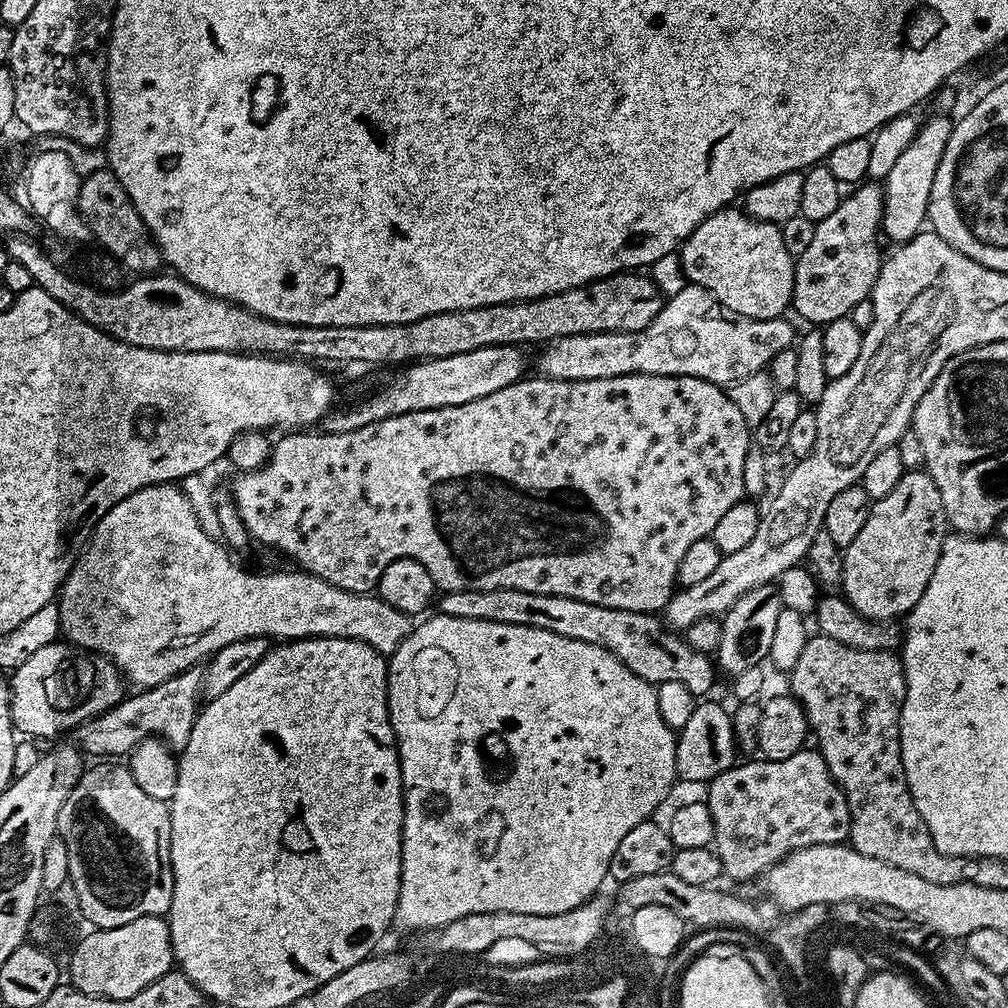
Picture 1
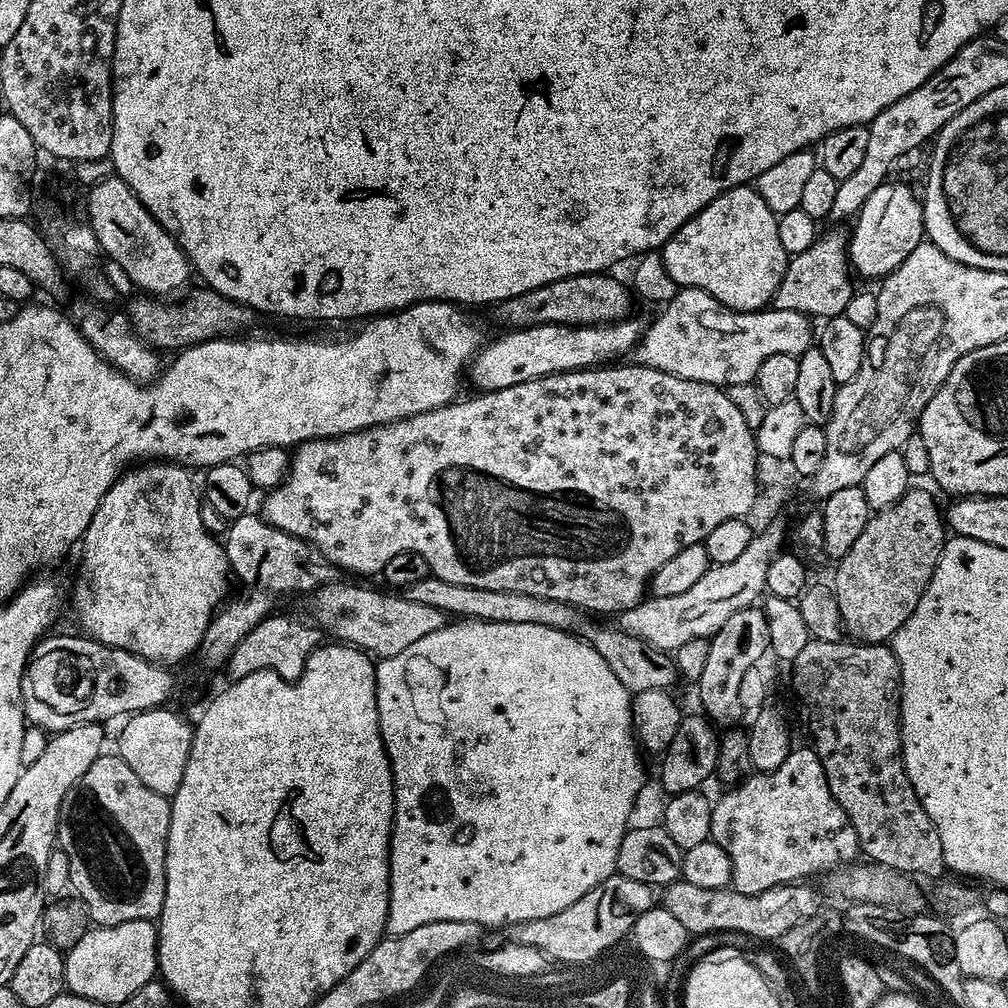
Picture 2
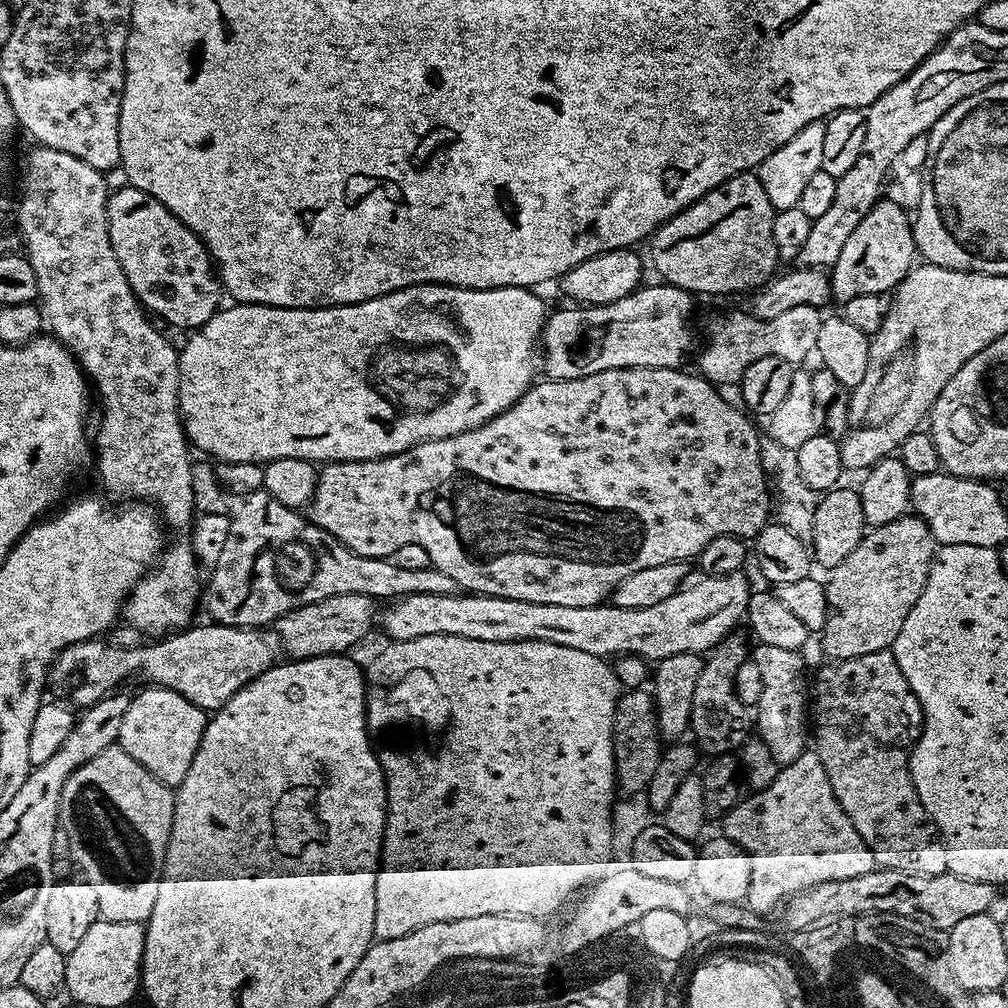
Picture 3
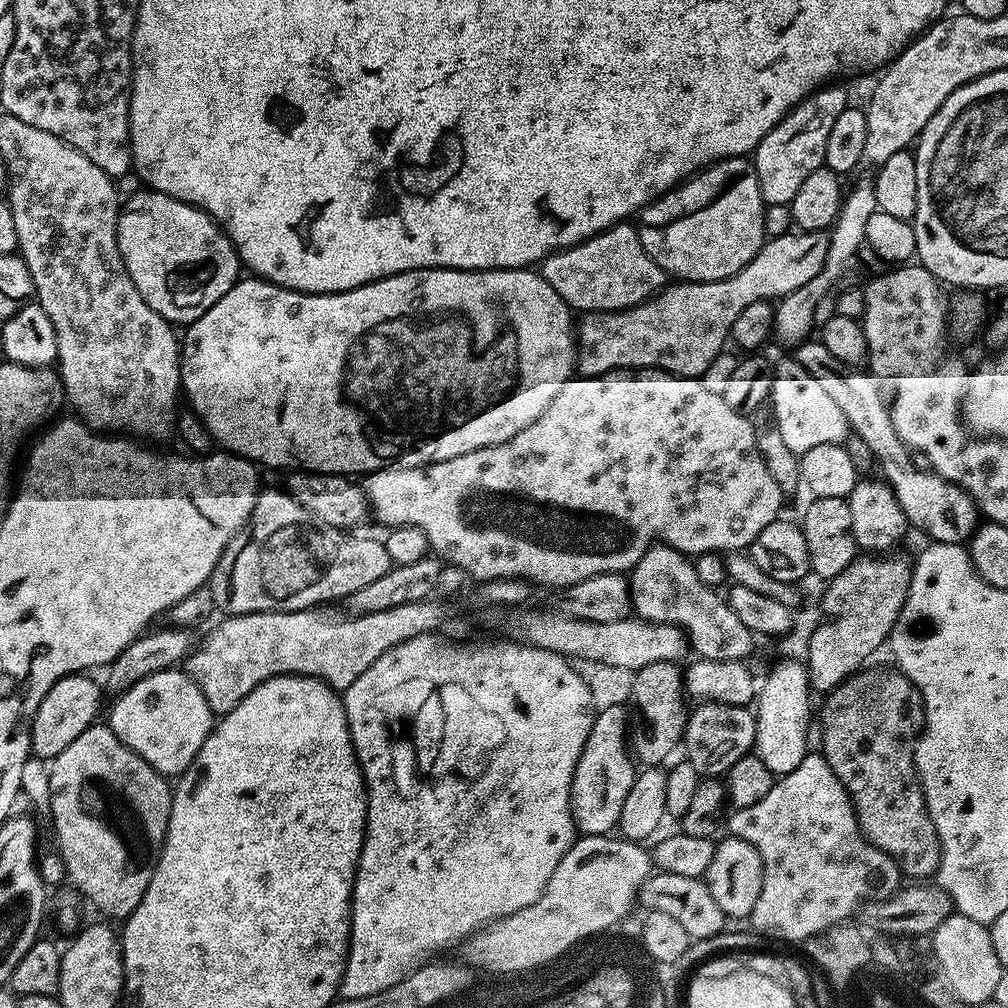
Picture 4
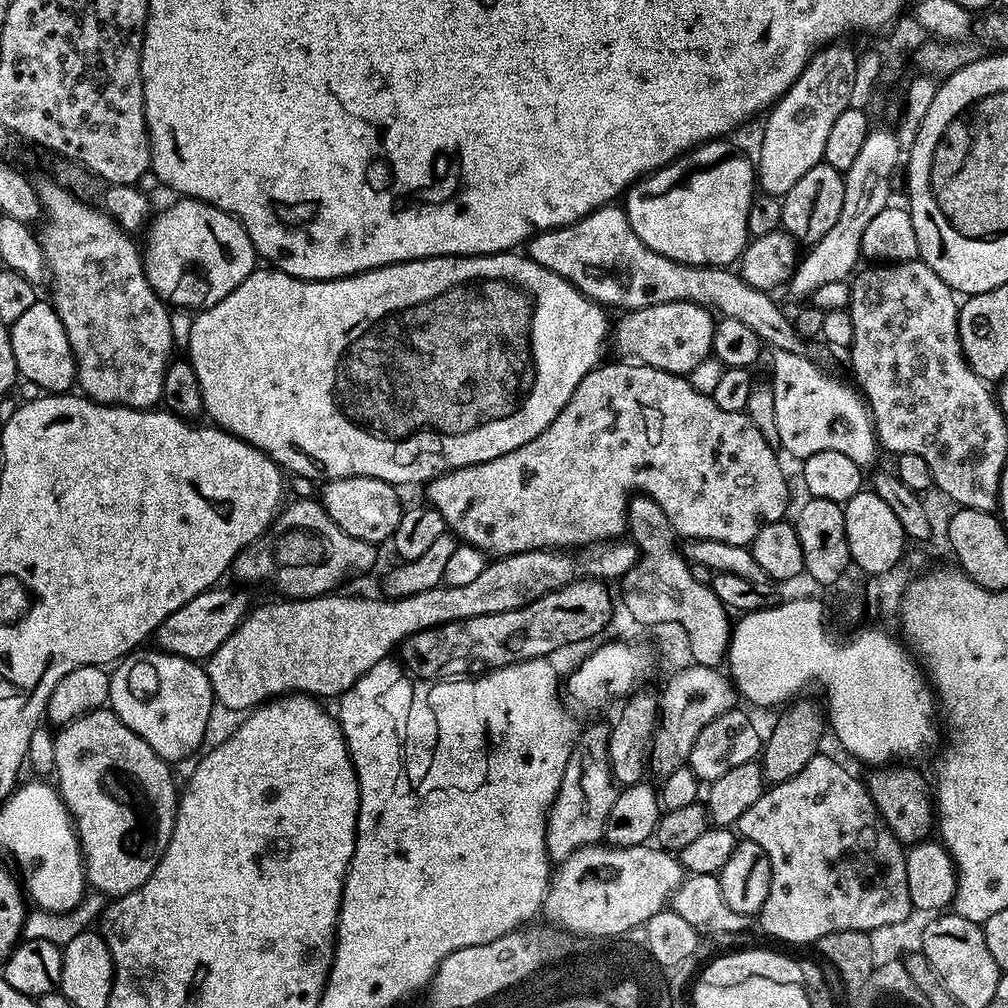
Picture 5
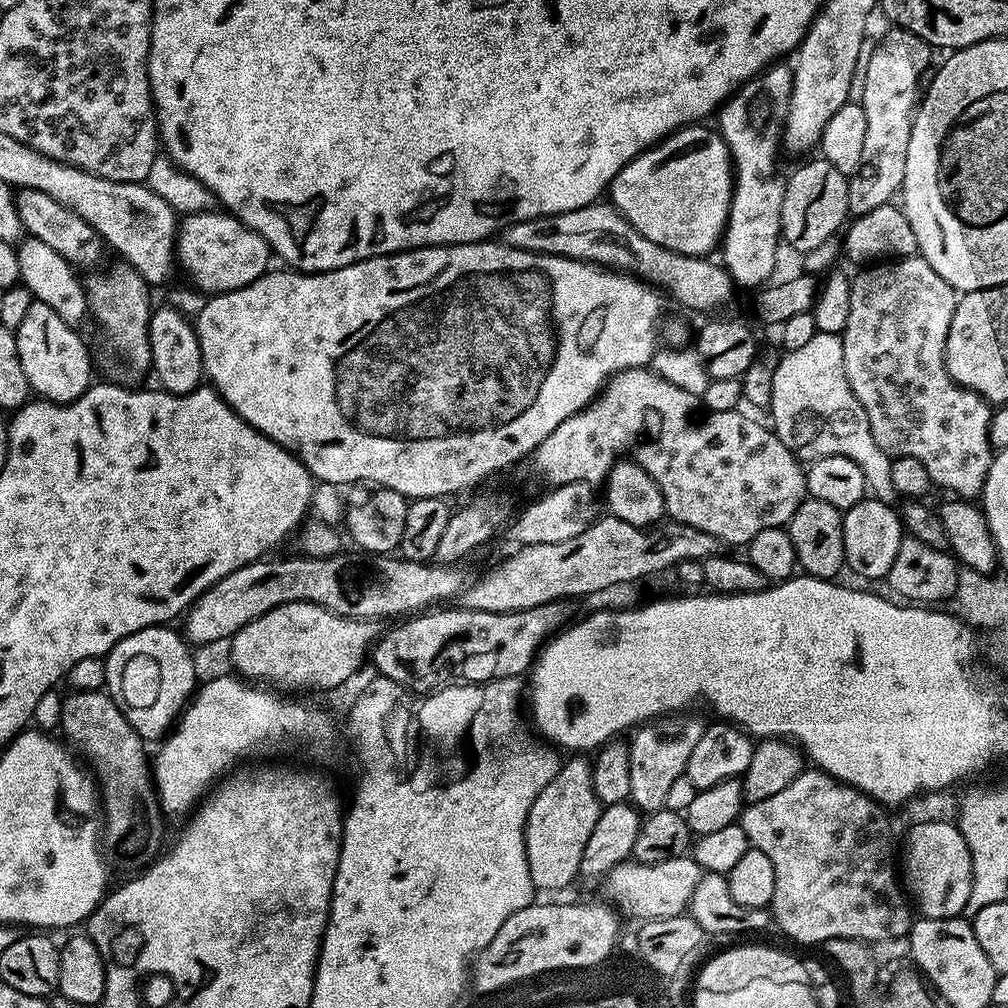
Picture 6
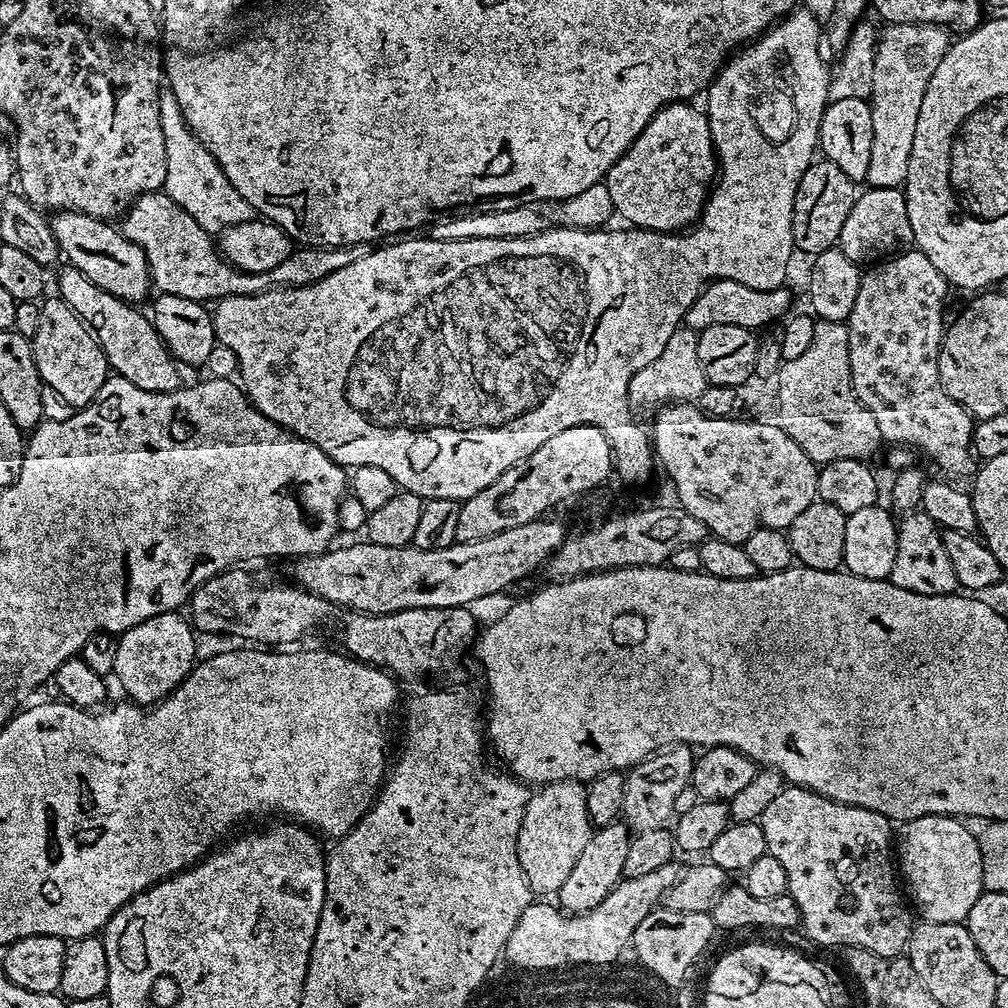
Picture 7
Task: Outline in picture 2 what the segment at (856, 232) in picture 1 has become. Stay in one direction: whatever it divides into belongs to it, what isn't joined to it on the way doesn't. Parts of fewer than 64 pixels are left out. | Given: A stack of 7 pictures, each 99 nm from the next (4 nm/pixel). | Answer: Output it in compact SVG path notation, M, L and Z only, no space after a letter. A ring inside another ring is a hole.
M828 232L821 235L802 254L789 259L778 290L772 296L771 307L778 310L802 312L809 318L827 318L838 316L846 310L854 291L853 273L848 263L848 236L840 232Z

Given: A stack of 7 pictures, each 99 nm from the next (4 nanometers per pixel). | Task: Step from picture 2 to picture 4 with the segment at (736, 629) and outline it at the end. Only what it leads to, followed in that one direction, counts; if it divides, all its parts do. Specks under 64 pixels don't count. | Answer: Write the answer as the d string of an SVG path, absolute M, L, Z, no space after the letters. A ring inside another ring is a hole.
M700 702L688 714L688 724L684 728L682 752L685 752L686 762L694 766L701 778L723 777L738 762L738 758L749 755L753 751L756 732L756 717L753 709L739 704L718 704L715 702Z

